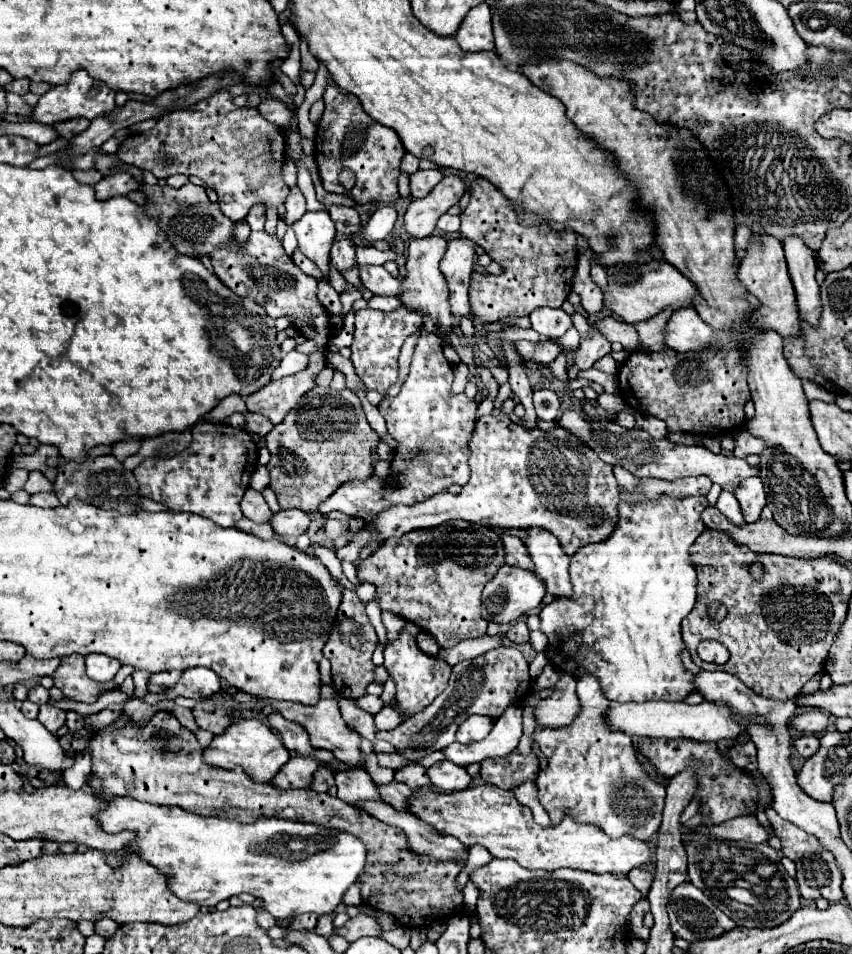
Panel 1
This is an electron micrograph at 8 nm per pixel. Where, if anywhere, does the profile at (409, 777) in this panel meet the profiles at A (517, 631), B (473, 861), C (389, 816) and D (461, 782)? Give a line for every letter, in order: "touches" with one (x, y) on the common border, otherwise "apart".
A: apart
B: apart
C: apart
D: touches (428, 776)

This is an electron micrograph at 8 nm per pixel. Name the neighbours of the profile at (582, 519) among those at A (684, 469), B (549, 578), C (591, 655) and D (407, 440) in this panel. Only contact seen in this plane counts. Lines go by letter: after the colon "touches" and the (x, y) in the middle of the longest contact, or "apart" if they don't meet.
A: touches (585, 444)
B: touches (554, 535)
C: touches (607, 537)
D: touches (404, 505)

